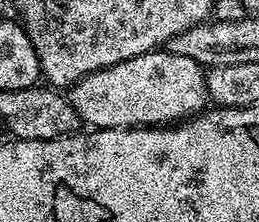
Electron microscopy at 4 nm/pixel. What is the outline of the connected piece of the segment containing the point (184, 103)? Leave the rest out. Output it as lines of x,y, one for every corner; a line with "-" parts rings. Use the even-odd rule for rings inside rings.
155,51
84,75
69,86
68,96
79,122
96,129
137,129
187,120
205,110
206,69
188,55

